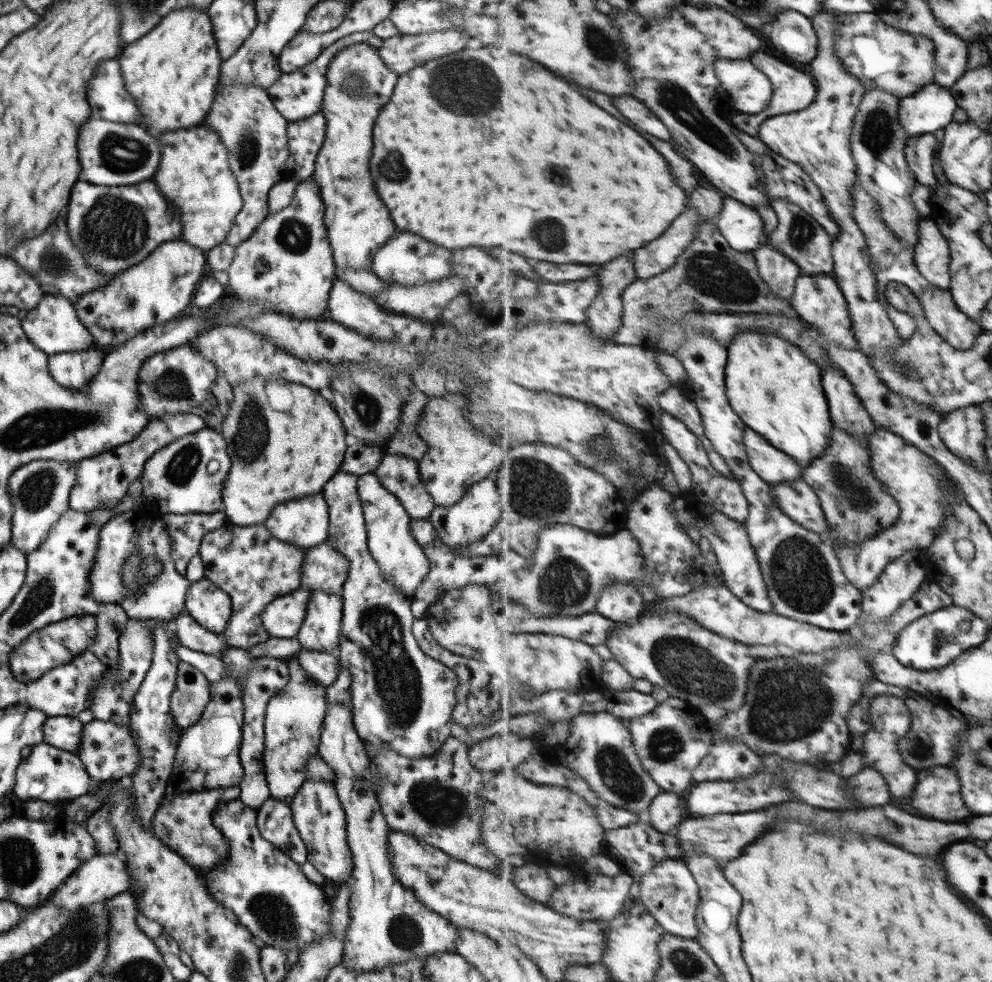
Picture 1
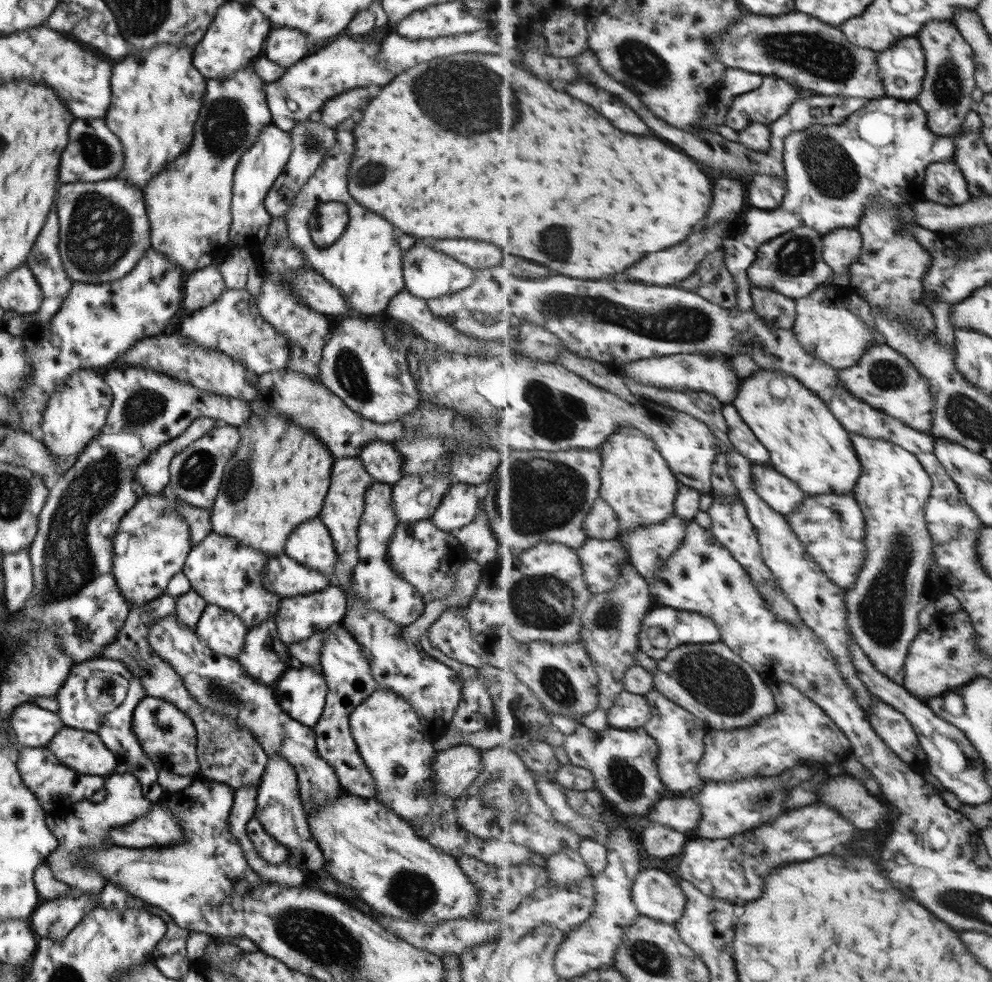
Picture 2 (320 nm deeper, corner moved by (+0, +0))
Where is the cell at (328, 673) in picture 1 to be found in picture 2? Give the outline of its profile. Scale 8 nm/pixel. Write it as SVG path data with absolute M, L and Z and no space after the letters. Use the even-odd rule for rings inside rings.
M319 666L288 668L272 684L283 712L303 726L312 727L324 710L327 686Z

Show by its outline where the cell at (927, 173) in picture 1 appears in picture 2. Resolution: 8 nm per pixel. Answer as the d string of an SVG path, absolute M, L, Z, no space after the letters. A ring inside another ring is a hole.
M933 19L925 24L924 29L917 34L923 45L928 73L923 90L915 101L924 107L928 114L929 128L944 137L951 137L963 130L963 122L967 114L975 109L973 92L976 85L976 54L973 47L965 40L961 31L951 21Z

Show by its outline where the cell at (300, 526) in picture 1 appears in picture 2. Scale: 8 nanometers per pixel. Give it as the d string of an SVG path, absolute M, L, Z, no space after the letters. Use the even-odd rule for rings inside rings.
M318 516L297 525L287 537L282 554L303 566L320 572L330 579L334 576L337 556L333 552L333 542L327 528Z

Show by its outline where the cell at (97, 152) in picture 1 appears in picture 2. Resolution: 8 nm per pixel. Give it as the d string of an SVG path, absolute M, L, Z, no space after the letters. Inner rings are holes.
M102 118L75 120L67 130L67 146L61 152L59 160L59 182L69 184L74 182L101 182L111 179L121 170L121 144Z

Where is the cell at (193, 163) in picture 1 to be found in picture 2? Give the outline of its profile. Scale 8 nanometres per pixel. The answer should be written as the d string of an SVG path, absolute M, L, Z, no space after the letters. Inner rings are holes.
M250 63L248 66L243 66L243 69L229 75L227 79L207 79L205 81L205 92L202 98L202 105L200 106L199 113L197 113L197 120L193 125L193 140L189 144L189 148L175 160L171 162L169 166L165 166L167 172L175 172L175 174L169 174L169 176L163 176L157 174L151 182L145 185L145 190L143 190L143 200L145 200L145 210L149 222L149 242L150 248L155 252L162 254L169 260L172 260L174 264L182 270L182 272L191 272L195 269L203 268L204 266L211 265L211 262L217 258L217 256L222 255L219 250L223 248L223 244L229 241L229 227L232 222L232 217L230 216L230 204L231 204L231 195L232 195L232 176L237 166L239 158L241 155L249 148L253 142L256 141L257 135L260 133L260 130L270 124L272 120L269 109L266 105L266 100L262 91L262 84L265 83L259 79L259 76L253 71L253 64Z

